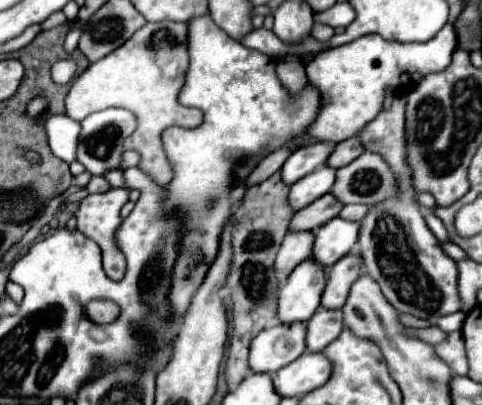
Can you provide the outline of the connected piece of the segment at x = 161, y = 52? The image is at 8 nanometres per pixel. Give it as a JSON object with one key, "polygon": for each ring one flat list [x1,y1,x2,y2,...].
{"polygon":[[169,20,145,24,119,50,113,50,109,56,91,64,81,76,77,76,65,98,65,114,77,122,111,106,131,110,137,116,139,126,129,138,125,138,125,150,137,150,141,154,139,168,151,174,159,184,167,184,173,178,171,164,167,162,161,144,163,130,169,126,199,126,203,122,201,110,185,108,177,102,177,96,185,84,185,72,189,68,185,44,187,24]]}

